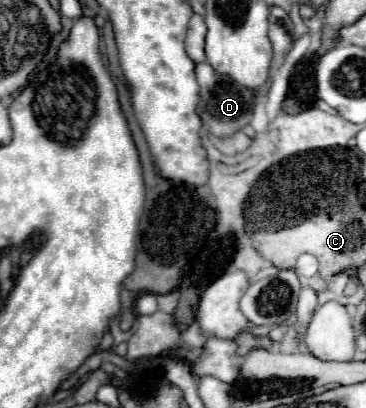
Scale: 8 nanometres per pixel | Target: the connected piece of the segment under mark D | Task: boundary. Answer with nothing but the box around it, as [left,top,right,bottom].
[195,62,255,136]

